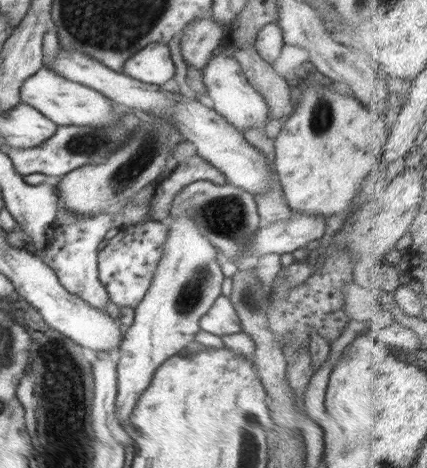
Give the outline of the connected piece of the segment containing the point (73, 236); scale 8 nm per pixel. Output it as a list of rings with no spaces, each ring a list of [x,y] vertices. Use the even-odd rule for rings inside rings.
[[[59,198],[58,204],[53,225],[54,240],[41,260],[55,271],[59,282],[68,292],[100,310],[105,310],[109,295],[99,279],[98,245],[106,239],[106,232],[114,227],[114,214],[107,212],[90,216],[75,215],[62,206],[62,198]]]

